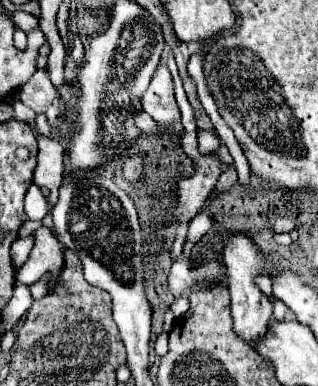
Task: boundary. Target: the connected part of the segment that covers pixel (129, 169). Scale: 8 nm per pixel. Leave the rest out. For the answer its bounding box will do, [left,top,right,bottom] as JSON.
[121,156,143,184]

